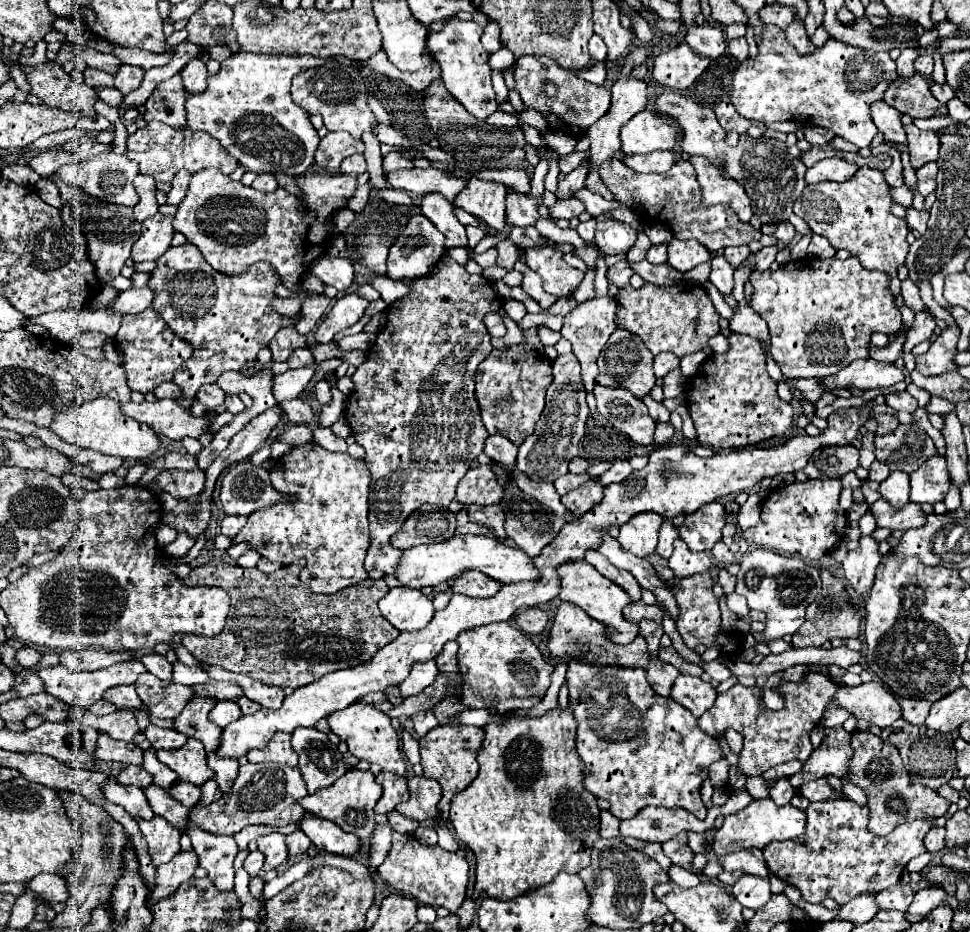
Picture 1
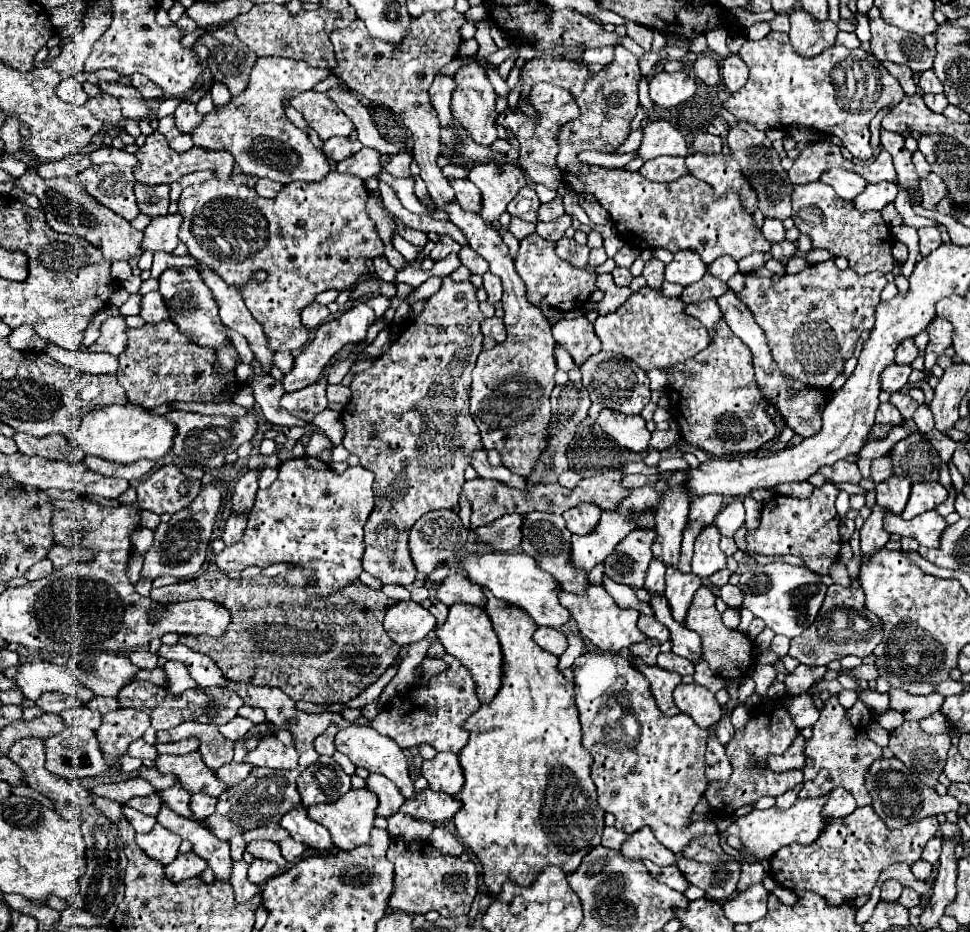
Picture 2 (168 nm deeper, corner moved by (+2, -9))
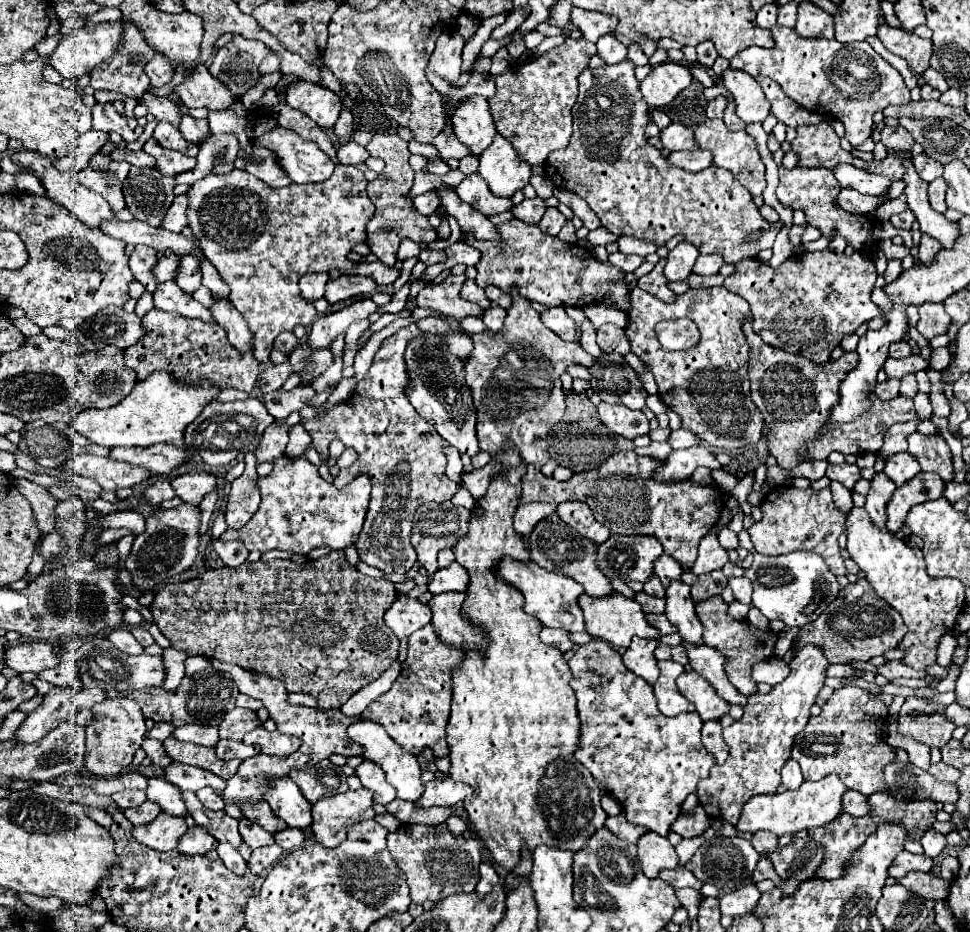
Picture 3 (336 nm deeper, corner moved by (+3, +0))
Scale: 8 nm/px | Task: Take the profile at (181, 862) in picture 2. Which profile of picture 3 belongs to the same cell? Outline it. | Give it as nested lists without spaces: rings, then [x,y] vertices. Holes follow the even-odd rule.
[[[195,826],[193,830],[187,830],[187,834],[181,836],[179,844],[177,844],[177,852],[185,854],[185,856],[203,856],[209,850],[217,848],[217,840],[211,838],[211,834],[207,830],[203,830],[201,826]]]

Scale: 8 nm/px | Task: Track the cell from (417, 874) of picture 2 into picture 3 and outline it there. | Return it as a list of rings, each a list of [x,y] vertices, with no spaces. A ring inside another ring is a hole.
[[[399,826],[387,836],[387,848],[393,854],[399,868],[405,872],[407,886],[411,890],[411,900],[423,904],[427,900],[439,902],[453,894],[471,894],[479,882],[481,864],[481,842],[477,838],[465,840],[463,836],[453,836],[449,830],[439,826]]]

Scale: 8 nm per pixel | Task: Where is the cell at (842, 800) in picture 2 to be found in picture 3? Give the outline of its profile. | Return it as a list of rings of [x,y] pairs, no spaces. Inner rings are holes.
[[[847,790],[843,794],[843,810],[849,812],[851,816],[867,814],[867,796],[857,790]]]

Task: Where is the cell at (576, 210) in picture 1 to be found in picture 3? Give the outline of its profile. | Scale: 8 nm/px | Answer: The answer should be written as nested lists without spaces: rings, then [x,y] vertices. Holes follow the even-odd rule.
[[[549,208],[537,226],[549,236],[557,236],[565,224],[567,224],[567,218],[557,208]]]

